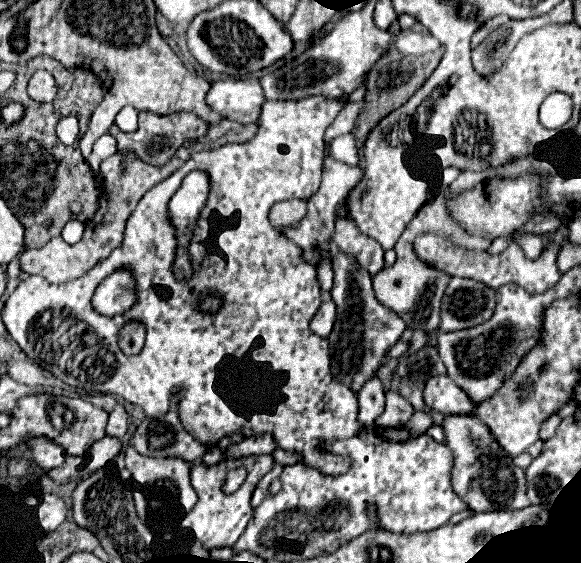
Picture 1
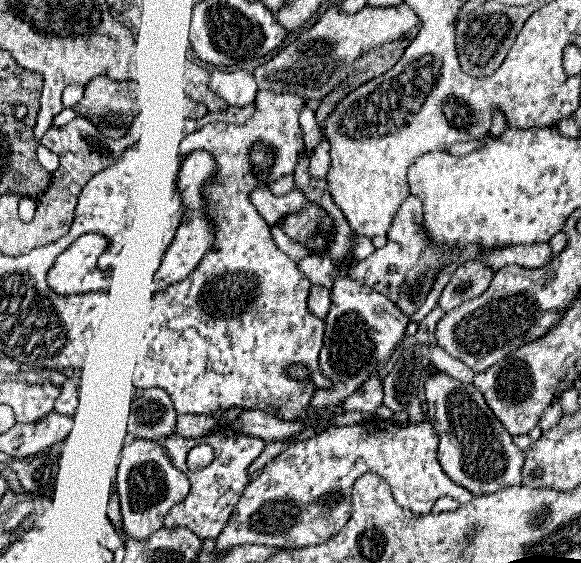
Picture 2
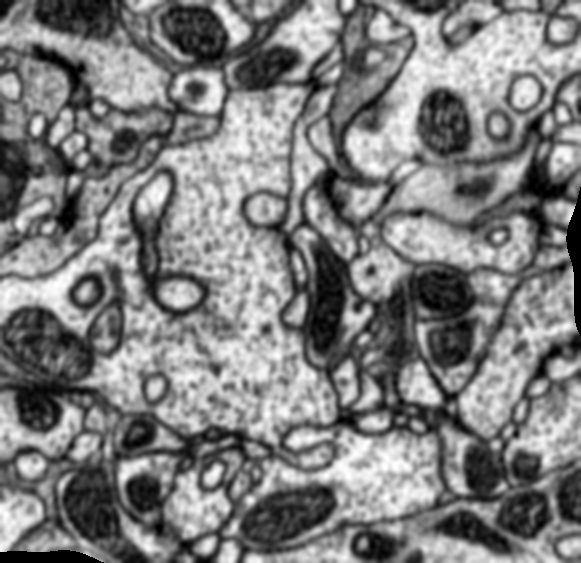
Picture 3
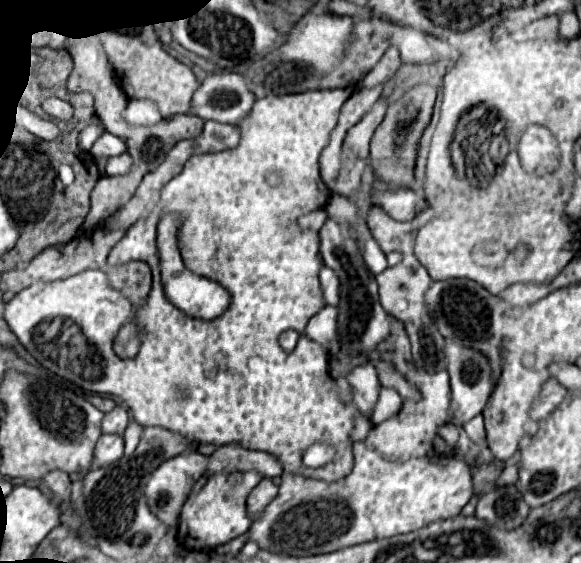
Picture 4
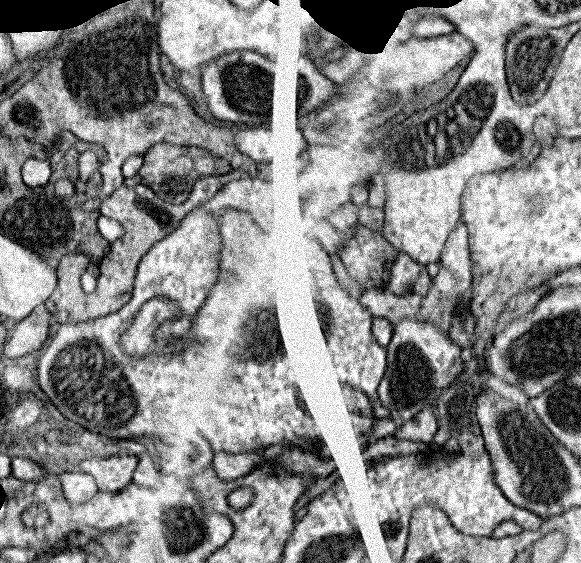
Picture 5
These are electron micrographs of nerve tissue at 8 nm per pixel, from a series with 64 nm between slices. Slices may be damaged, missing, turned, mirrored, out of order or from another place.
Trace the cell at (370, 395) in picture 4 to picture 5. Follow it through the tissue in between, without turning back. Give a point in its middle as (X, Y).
(423, 429)

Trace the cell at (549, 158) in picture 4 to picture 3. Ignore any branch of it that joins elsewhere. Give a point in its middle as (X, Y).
(498, 125)

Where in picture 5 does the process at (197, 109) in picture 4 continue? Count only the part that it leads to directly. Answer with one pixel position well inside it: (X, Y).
(260, 144)

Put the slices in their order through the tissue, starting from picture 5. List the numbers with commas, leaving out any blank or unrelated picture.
5, 2, 1, 3, 4

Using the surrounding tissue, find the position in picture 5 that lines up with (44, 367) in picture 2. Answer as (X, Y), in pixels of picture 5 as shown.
(120, 437)

